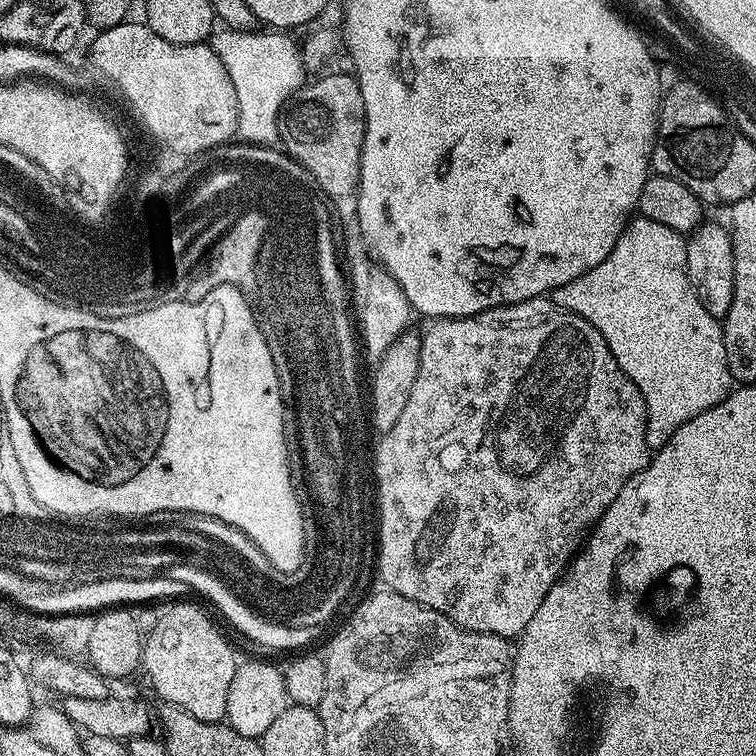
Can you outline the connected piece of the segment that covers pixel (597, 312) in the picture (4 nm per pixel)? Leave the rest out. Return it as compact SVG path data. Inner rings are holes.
M632 218L629 219L628 225L624 228L624 233L618 238L614 250L610 250L610 254L606 259L598 262L598 266L594 266L586 274L582 274L562 286L553 288L550 293L552 303L559 304L560 307L568 309L569 312L586 318L586 322L590 322L590 326L594 326L600 331L602 338L606 342L606 346L610 346L610 354L614 354L614 358L618 362L620 369L627 374L630 382L634 382L634 386L638 386L638 390L644 399L646 414L648 415L648 421L646 422L646 442L649 449L652 450L666 446L666 442L670 442L674 430L678 430L678 426L690 422L690 418L698 418L698 414L702 414L706 410L718 406L718 402L722 402L728 397L729 391L734 384L732 375L728 369L728 363L726 362L726 346L724 345L721 325L716 323L715 319L705 311L702 302L696 297L692 289L692 283L688 277L688 267L686 266L687 249L688 245L685 237L679 232L670 230L670 226L662 226L662 222L654 222L653 220Z

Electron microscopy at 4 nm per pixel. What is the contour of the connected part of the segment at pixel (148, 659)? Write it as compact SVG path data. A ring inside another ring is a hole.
M172 602L159 617L155 617L151 628L147 629L146 639L142 644L142 672L148 675L152 688L161 696L164 704L173 704L189 712L194 718L202 722L218 722L224 715L224 698L228 693L228 686L232 675L236 673L238 660L232 657L232 648L224 641L224 636L212 625L212 620L200 608L192 604Z

